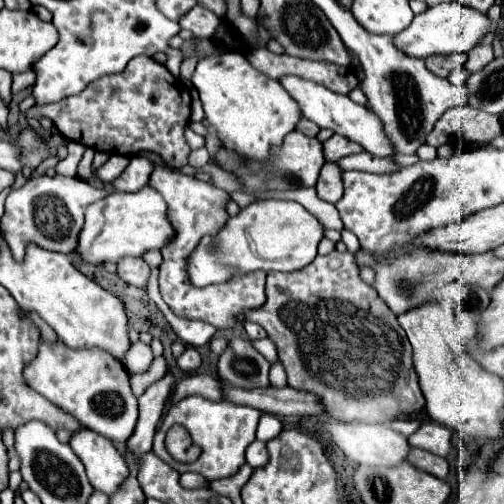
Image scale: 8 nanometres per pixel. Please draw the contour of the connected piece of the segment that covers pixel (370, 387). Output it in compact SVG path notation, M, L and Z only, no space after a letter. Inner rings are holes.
M331 251L329 255L317 255L303 271L293 271L291 275L271 273L267 275L265 295L267 299L261 307L245 313L247 321L259 323L275 343L287 373L287 385L317 395L329 417L339 421L389 423L403 413L423 409L423 393L411 363L411 343L397 317L375 295L375 289L359 279L353 253Z

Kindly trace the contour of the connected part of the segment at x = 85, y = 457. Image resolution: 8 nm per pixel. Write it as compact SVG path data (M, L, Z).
M91 429L73 435L71 449L85 463L87 477L97 491L113 495L129 477L129 467L115 449L113 441Z

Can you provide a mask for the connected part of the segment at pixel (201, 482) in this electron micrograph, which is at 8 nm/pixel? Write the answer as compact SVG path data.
M183 473L181 475L181 483L183 483L183 487L193 487L193 489L209 487L209 481L199 473Z

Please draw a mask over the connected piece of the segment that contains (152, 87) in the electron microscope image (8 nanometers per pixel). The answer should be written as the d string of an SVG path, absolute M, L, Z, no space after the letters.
M139 55L135 57L123 73L119 75L109 75L107 79L97 79L95 83L89 83L85 91L79 95L61 99L57 103L47 103L47 105L35 105L25 111L29 119L49 119L53 125L59 129L59 133L75 143L81 143L85 147L91 147L95 151L105 151L105 153L117 153L117 155L137 155L143 151L151 151L159 155L169 167L183 167L187 165L189 157L189 145L185 143L183 129L189 123L191 115L191 93L185 83L181 83L179 77L171 75L165 65L155 61L153 57Z

